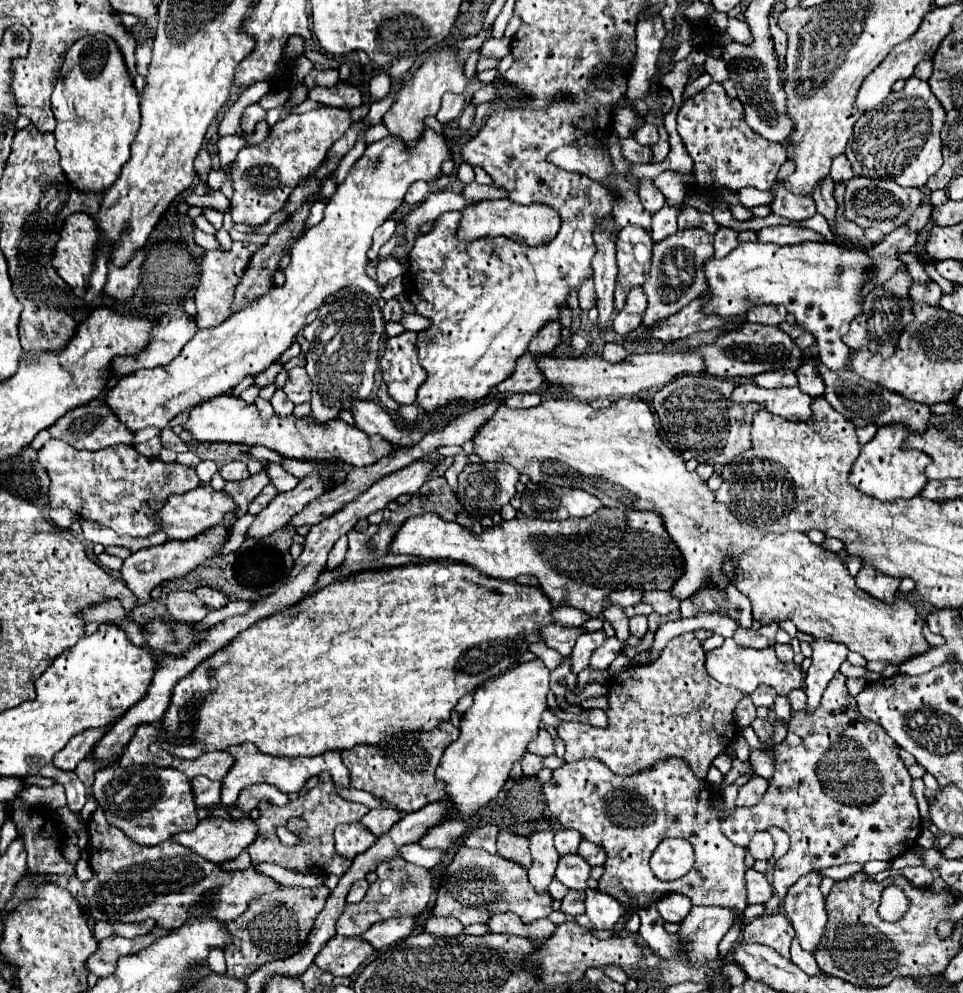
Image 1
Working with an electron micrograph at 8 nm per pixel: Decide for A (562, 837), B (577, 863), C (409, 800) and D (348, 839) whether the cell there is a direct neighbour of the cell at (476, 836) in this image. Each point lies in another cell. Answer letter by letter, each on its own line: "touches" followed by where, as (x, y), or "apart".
A: apart
B: apart
C: apart
D: apart

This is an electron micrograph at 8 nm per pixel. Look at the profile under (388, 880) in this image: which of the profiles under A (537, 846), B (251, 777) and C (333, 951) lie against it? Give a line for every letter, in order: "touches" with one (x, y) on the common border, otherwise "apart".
A: apart
B: apart
C: touches (347, 936)

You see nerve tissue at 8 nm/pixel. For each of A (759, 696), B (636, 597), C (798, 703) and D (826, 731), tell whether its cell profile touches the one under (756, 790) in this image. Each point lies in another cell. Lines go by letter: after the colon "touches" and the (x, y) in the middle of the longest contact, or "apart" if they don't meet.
A: apart
B: apart
C: apart
D: touches (759, 801)

